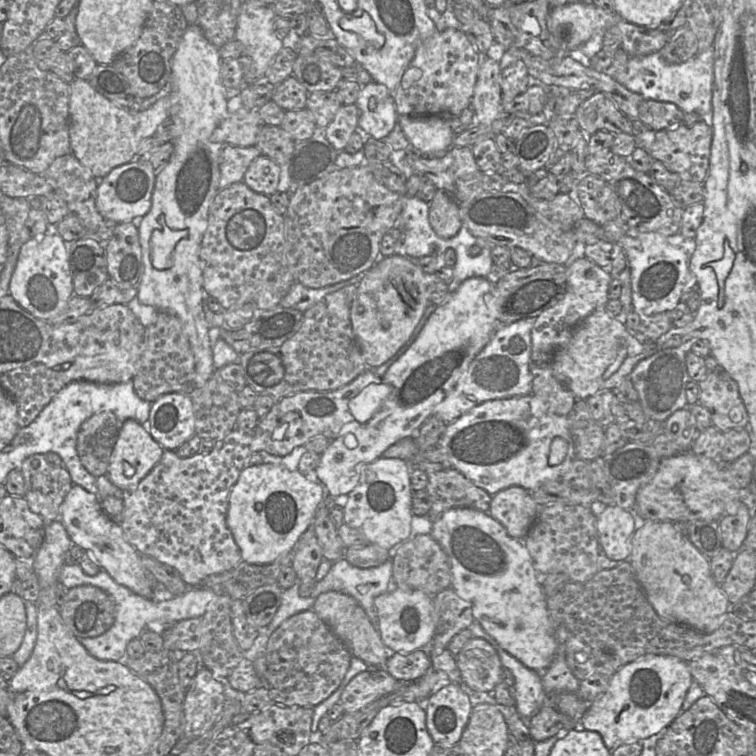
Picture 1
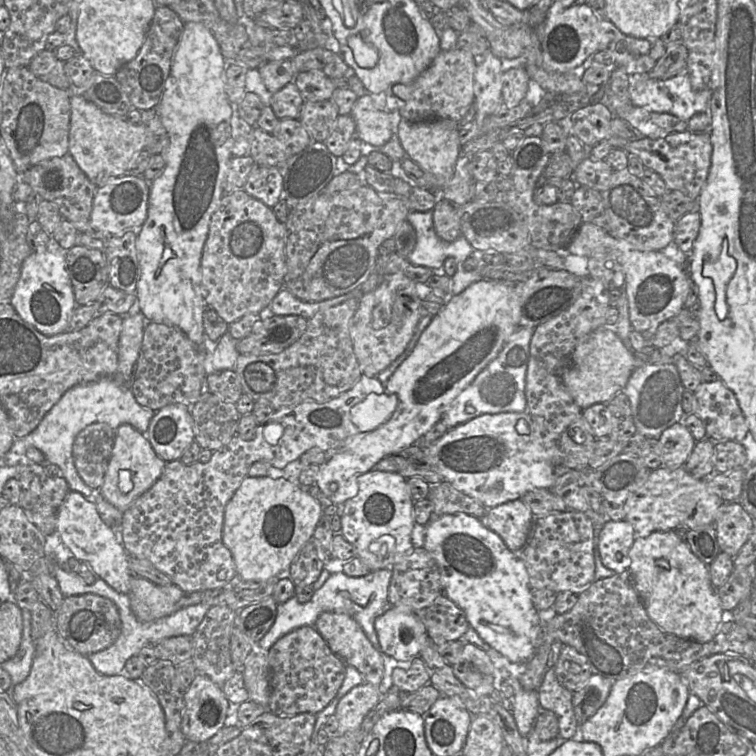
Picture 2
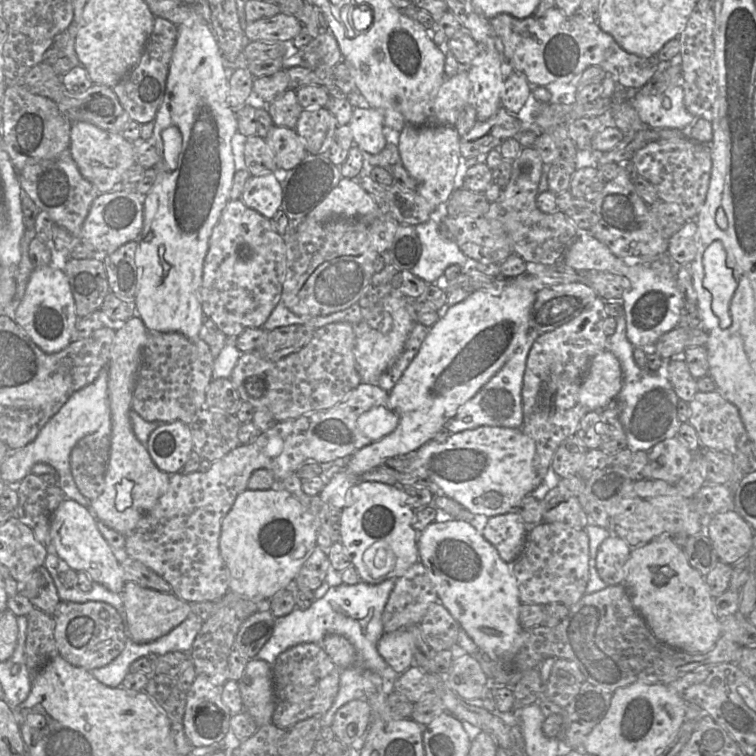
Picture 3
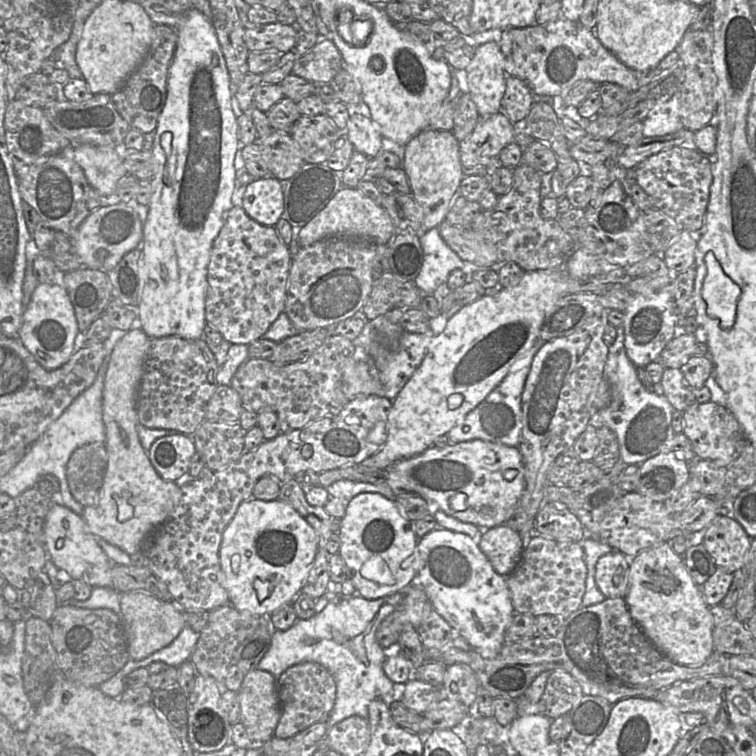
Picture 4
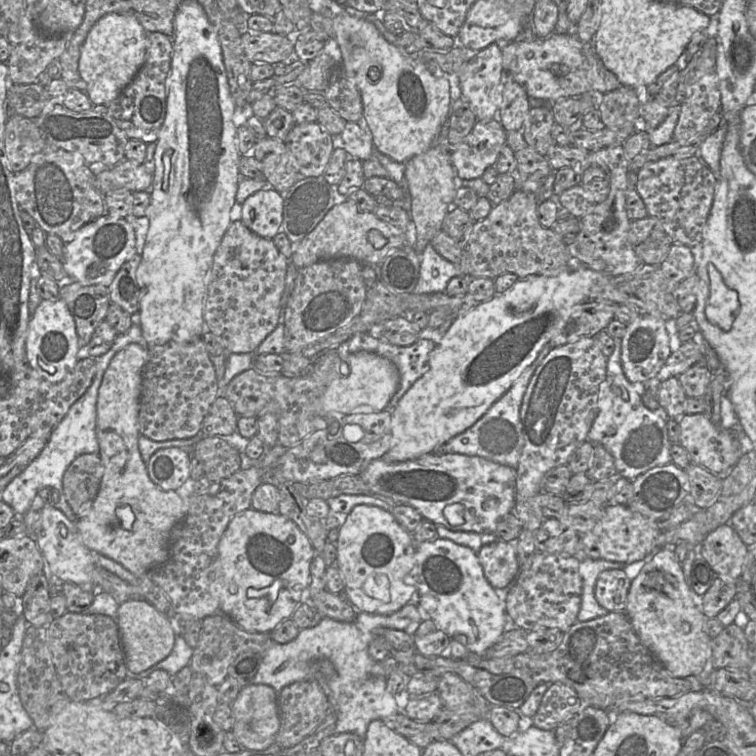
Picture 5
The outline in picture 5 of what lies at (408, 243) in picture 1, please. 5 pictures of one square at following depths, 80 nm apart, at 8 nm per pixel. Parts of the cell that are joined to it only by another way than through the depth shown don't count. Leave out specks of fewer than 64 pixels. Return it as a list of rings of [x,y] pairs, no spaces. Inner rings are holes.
[[[429,243],[422,251],[419,277],[412,293],[442,293],[448,282],[457,275],[462,275],[459,267],[438,254]]]

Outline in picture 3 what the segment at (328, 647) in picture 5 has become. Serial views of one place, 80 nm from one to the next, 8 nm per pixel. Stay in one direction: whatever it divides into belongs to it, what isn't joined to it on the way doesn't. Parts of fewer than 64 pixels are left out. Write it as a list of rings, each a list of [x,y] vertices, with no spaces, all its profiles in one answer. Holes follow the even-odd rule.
[[[386,579],[378,584],[367,584],[360,581],[354,585],[344,583],[329,587],[325,595],[315,600],[312,605],[301,610],[297,607],[287,616],[276,618],[269,640],[261,648],[256,658],[272,666],[277,657],[287,649],[301,643],[320,643],[328,634],[337,634],[346,638],[356,651],[356,662],[353,666],[340,669],[338,692],[327,713],[321,716],[321,726],[331,726],[337,710],[346,703],[365,698],[365,671],[372,671],[383,677],[387,663],[377,650],[377,643],[383,632],[382,614],[394,586],[394,579]]]

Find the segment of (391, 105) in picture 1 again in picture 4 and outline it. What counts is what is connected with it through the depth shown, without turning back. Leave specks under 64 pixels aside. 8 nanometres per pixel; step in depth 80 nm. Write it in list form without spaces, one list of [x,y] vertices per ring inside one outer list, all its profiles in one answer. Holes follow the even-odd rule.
[[[360,111],[352,112],[345,129],[354,151],[364,154],[368,159],[382,151],[383,135],[370,116]]]

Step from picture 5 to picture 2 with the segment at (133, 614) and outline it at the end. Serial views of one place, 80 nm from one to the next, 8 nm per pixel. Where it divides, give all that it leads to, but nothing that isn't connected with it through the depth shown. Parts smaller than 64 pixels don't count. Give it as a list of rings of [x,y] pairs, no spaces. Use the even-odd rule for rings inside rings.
[[[132,576],[128,595],[136,618],[141,622],[150,622],[200,604],[206,597],[217,597],[220,593],[221,589],[185,592],[175,585],[160,586],[145,578]]]

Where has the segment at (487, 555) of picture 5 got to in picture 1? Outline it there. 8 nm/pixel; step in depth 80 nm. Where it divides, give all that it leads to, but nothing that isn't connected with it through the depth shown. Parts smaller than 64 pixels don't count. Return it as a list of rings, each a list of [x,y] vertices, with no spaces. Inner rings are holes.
[[[511,486],[491,497],[488,513],[503,525],[510,537],[524,540],[534,525],[538,506],[530,491]]]

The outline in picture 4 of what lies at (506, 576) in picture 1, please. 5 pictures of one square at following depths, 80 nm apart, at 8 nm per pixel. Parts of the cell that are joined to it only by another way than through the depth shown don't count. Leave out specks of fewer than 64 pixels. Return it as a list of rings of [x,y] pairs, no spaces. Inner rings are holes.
[[[435,528],[418,539],[416,549],[419,555],[419,568],[416,572],[418,583],[426,593],[432,608],[461,635],[471,646],[487,659],[496,658],[504,646],[504,633],[512,622],[512,606],[506,577],[499,575],[492,567],[479,545],[468,535],[447,529]]]

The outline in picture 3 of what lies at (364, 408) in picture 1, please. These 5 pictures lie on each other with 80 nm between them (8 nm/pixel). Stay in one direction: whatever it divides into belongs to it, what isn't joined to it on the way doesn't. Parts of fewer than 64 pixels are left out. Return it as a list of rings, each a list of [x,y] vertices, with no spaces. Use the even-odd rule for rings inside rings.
[[[387,405],[373,407],[357,419],[359,431],[371,441],[385,437],[396,425],[397,416]]]

